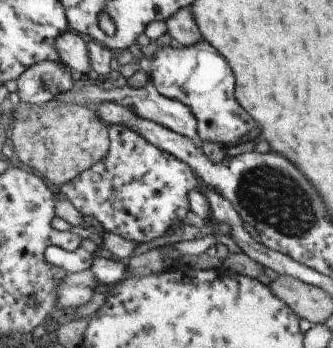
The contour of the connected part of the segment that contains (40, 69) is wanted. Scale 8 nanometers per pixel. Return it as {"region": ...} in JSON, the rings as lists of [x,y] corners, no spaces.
{"region":[[[43,61],[37,66],[32,66],[18,80],[18,94],[22,100],[30,101],[31,103],[43,101],[55,101],[60,94],[68,93],[75,87],[75,70],[68,69],[63,63],[55,61]]]}

